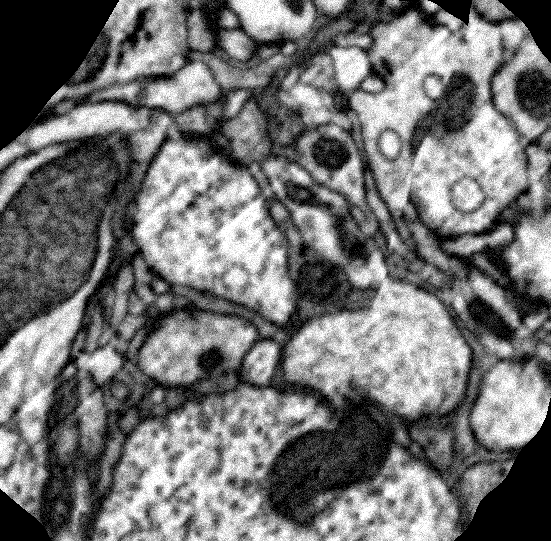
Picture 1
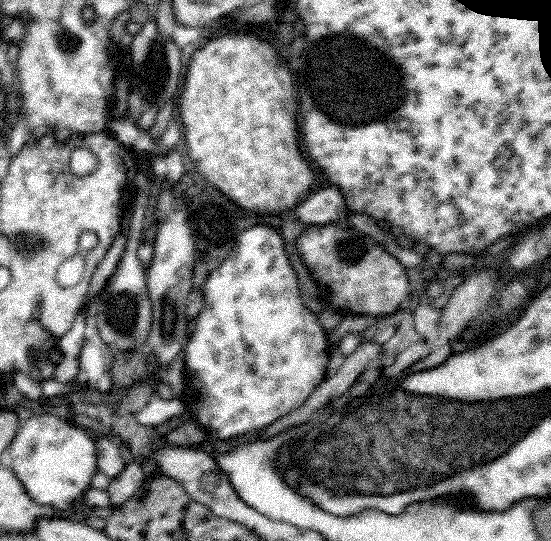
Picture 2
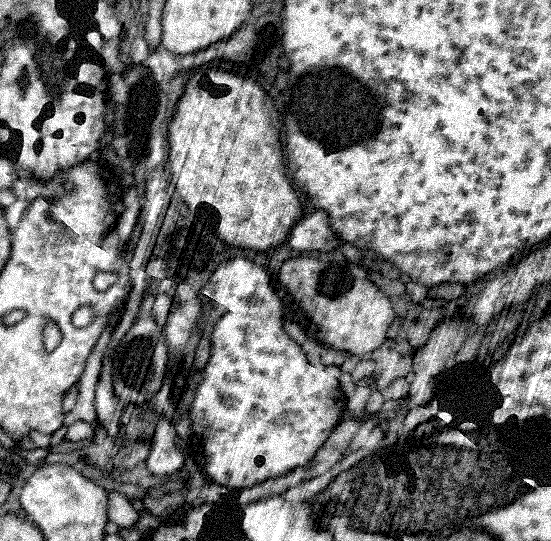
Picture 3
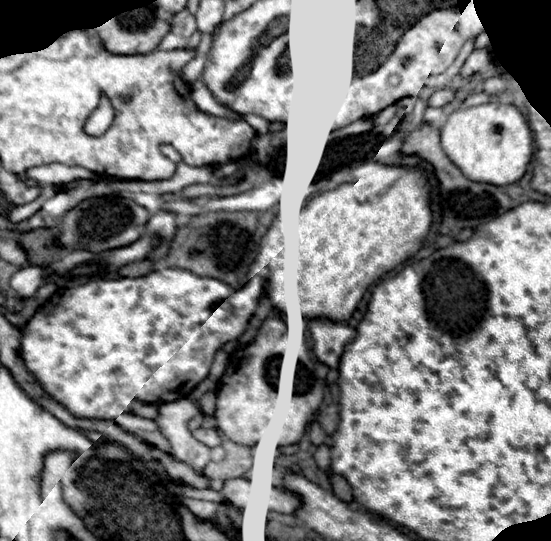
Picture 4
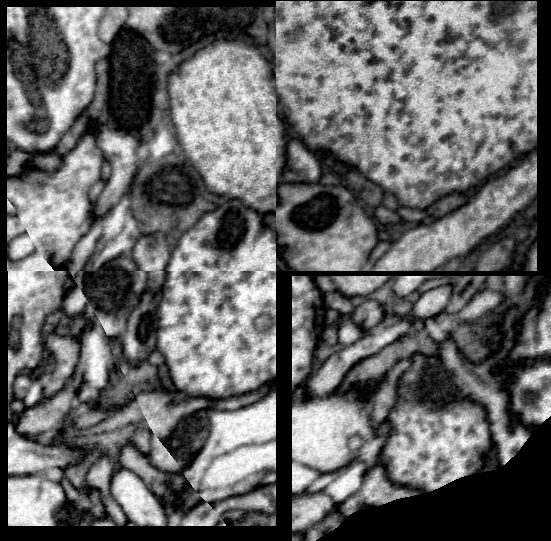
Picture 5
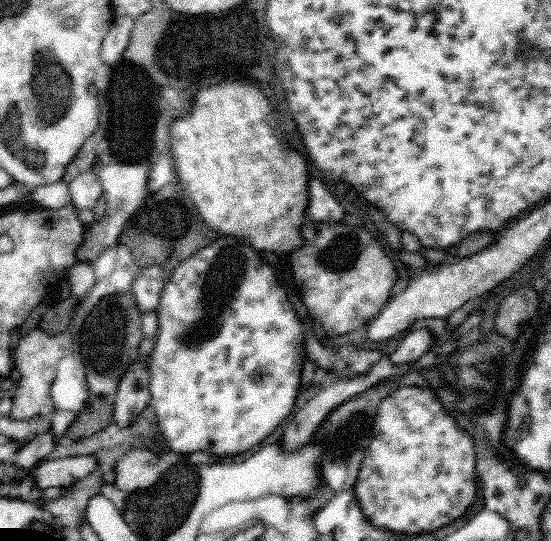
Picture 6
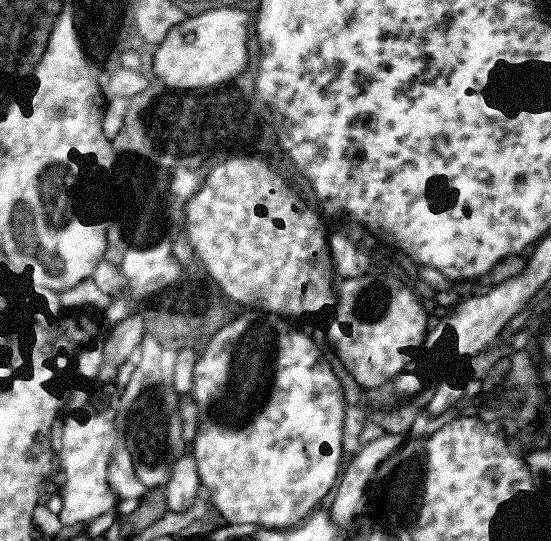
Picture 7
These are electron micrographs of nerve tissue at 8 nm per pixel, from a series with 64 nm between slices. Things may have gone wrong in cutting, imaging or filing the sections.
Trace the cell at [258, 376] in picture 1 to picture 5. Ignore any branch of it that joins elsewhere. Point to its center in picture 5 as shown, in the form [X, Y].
[303, 166]

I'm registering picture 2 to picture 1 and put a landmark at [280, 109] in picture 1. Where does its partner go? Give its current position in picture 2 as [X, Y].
[120, 373]

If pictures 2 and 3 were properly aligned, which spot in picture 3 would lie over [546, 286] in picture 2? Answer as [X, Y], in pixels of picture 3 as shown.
[527, 319]

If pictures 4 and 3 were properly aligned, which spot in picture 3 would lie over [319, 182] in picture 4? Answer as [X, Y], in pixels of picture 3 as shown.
[156, 157]

